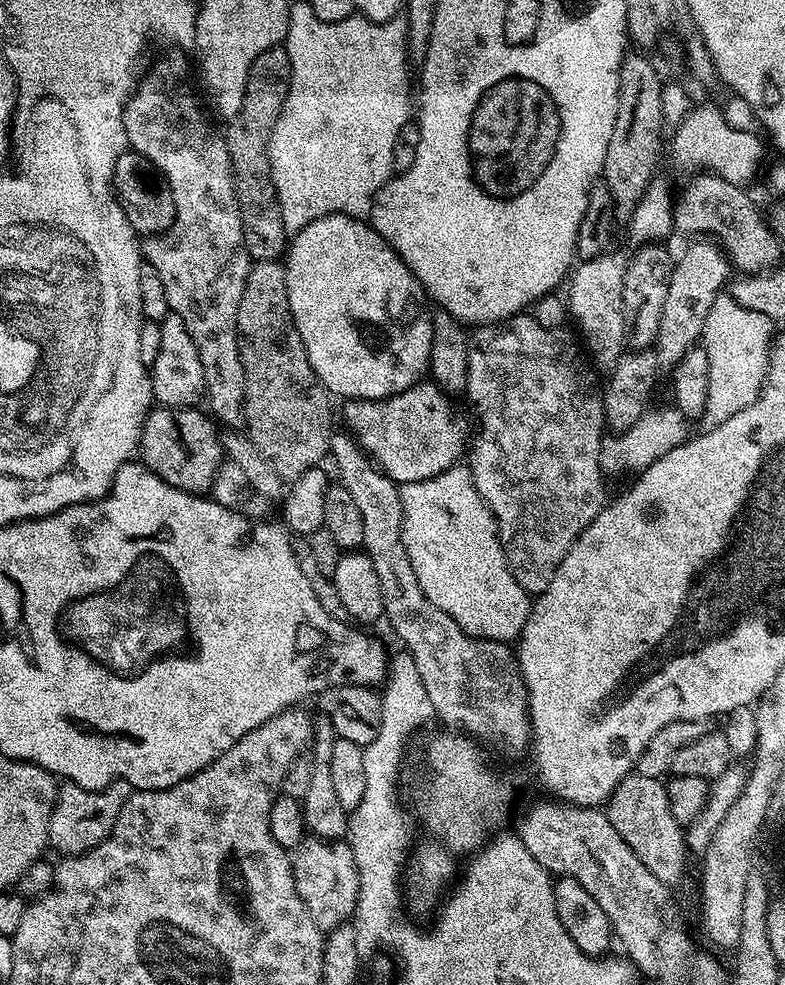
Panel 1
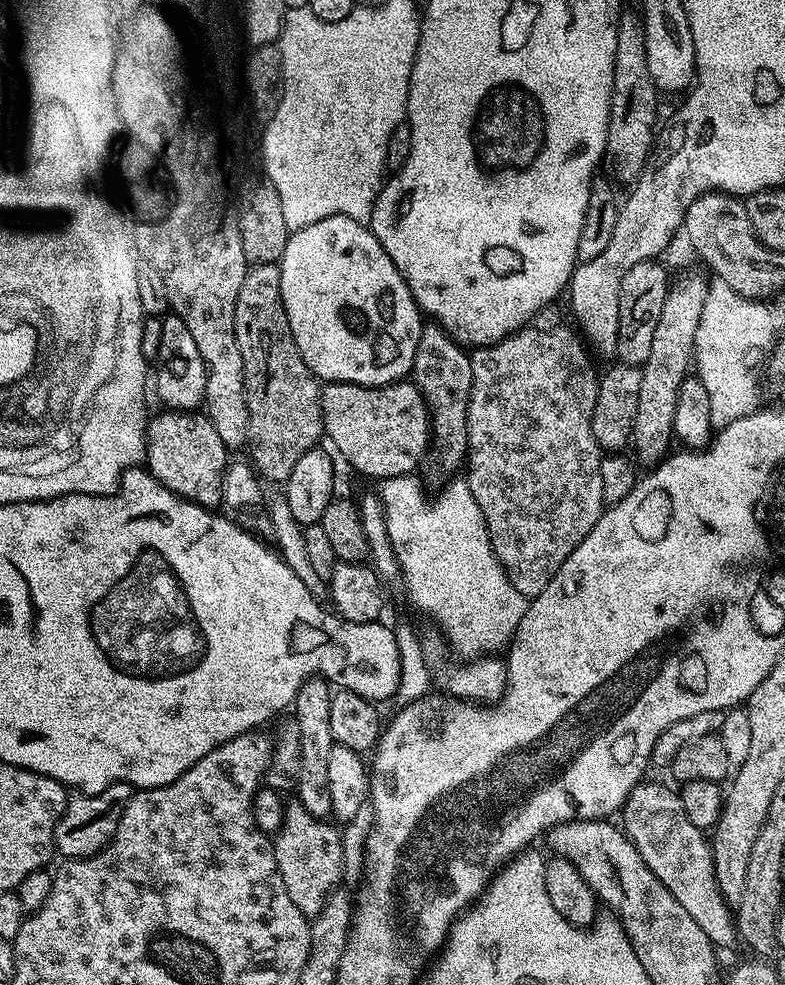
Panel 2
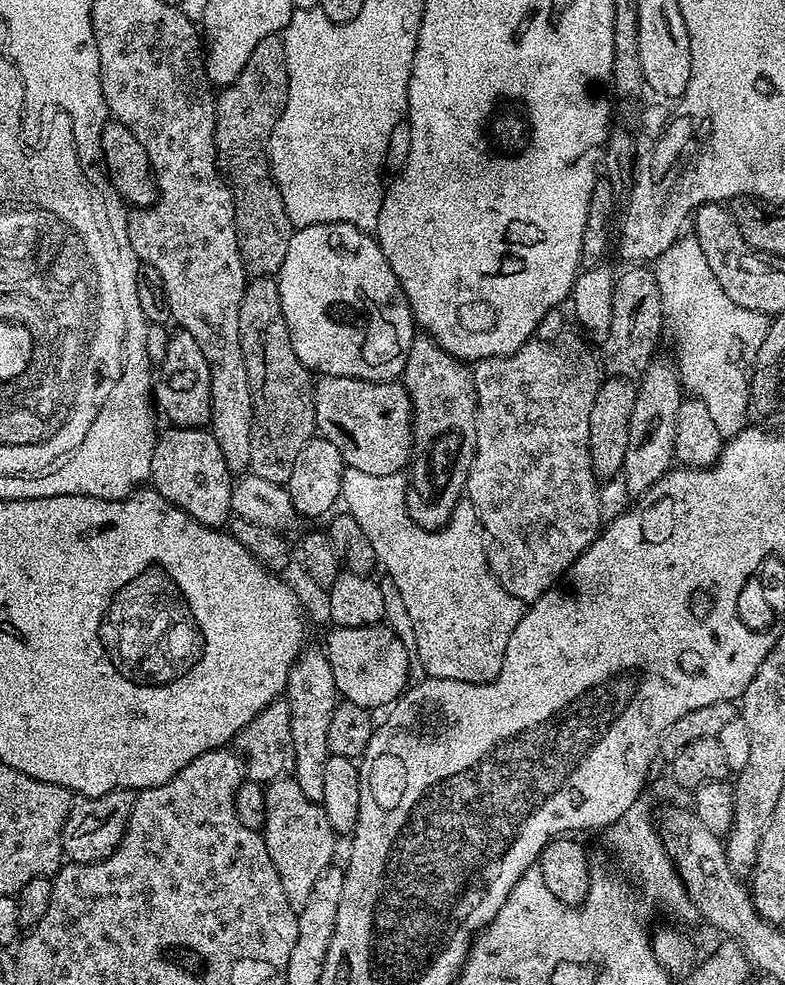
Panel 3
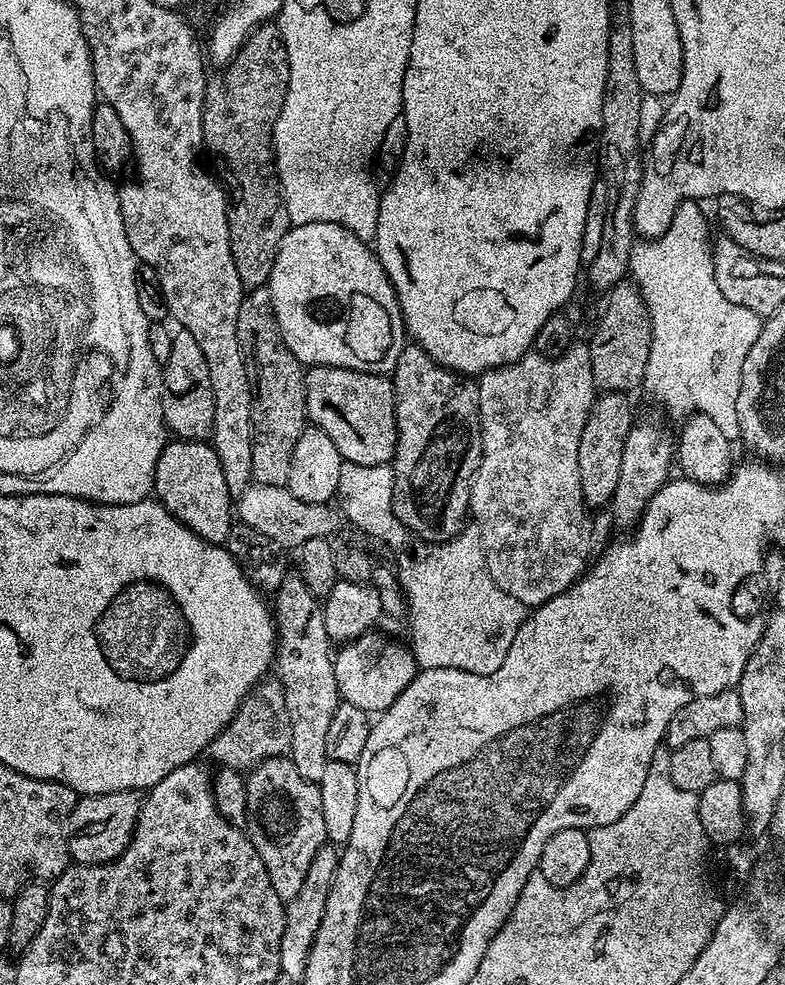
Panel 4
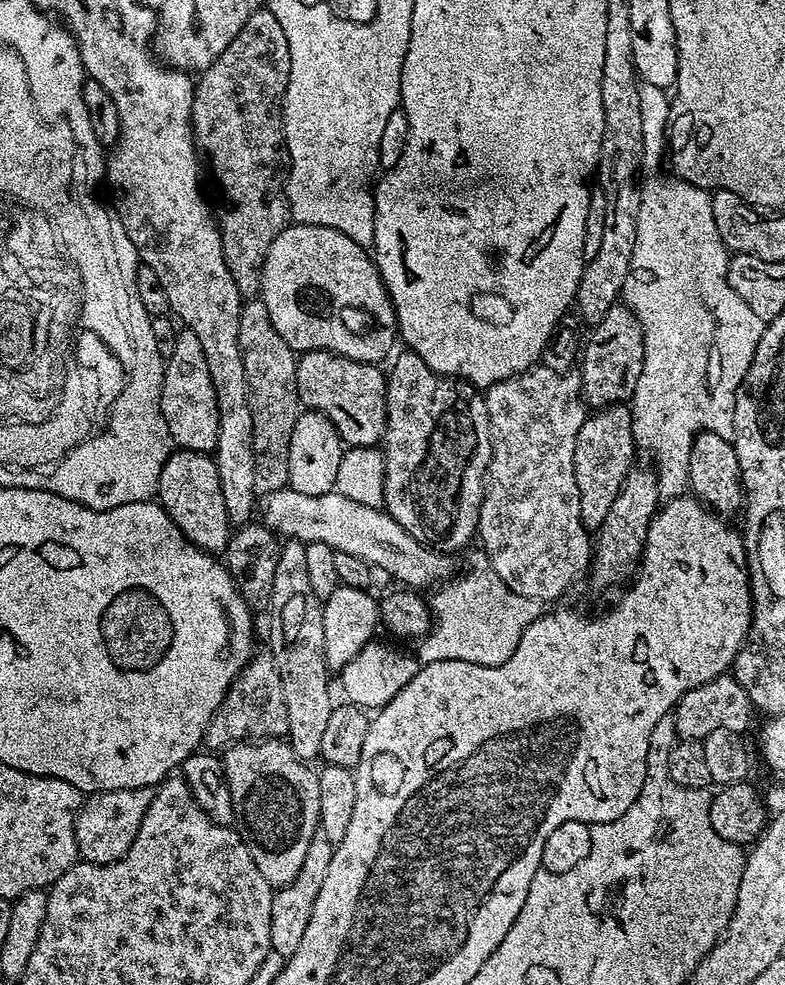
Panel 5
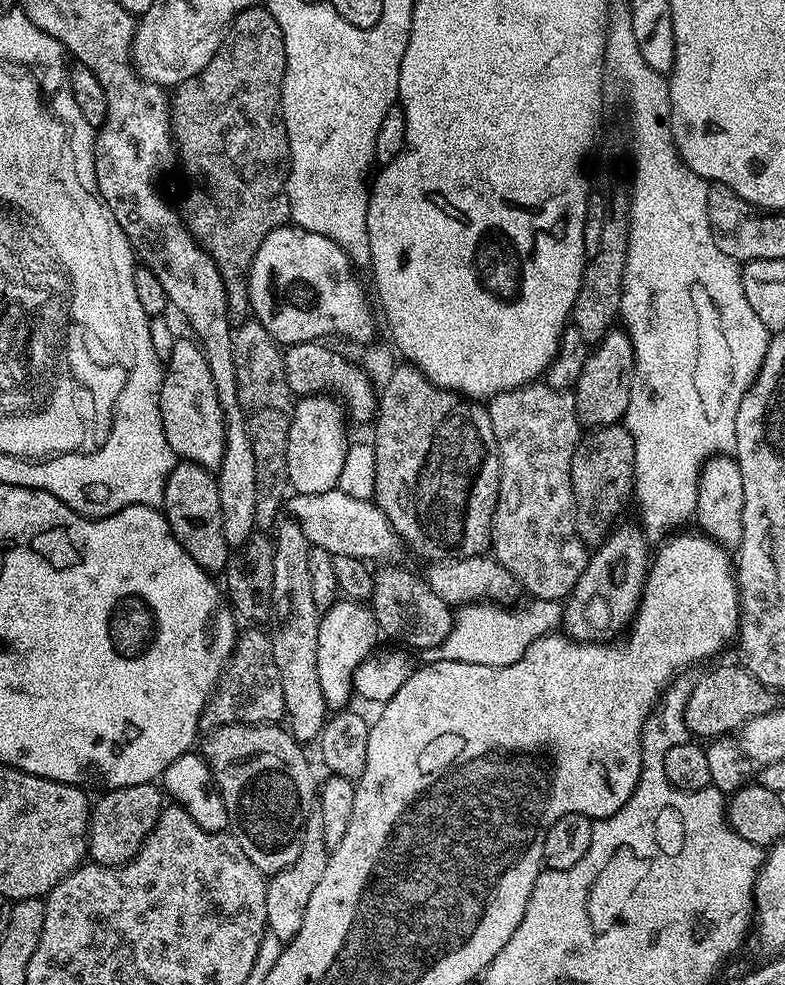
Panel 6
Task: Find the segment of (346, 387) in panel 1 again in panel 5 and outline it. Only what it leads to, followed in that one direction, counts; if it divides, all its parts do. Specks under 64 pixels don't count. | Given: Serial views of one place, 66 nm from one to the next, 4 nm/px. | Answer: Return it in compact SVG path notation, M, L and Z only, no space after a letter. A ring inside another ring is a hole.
M295 222L289 223L288 227L283 228L278 234L278 238L274 238L274 242L270 242L270 250L264 259L262 274L260 275L260 294L258 299L266 306L266 314L270 316L270 322L274 324L274 330L278 330L282 342L286 342L286 346L290 346L293 352L297 354L335 352L337 356L345 356L354 362L379 365L381 363L380 360L386 359L385 361L387 361L389 359L388 351L395 344L398 344L396 311L392 305L391 298L388 297L388 291L380 277L380 271L376 268L375 259L370 255L369 249L358 246L358 242L346 238L346 234L342 234L333 228L319 228L313 224L298 224Z

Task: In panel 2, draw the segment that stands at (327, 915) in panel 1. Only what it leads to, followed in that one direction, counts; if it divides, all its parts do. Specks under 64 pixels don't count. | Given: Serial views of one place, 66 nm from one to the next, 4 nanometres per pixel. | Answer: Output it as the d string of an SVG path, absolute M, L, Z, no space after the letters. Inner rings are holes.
M292 802L284 809L284 820L275 833L274 847L278 870L282 874L282 882L286 882L290 902L294 902L304 916L314 918L328 903L333 891L331 888L346 876L341 829L328 820L314 818L314 814L306 811L299 802Z

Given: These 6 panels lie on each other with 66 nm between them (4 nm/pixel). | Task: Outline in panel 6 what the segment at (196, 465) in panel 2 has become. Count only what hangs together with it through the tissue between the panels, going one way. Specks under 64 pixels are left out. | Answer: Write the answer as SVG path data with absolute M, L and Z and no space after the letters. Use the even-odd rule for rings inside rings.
M180 460L172 467L164 491L163 511L174 538L209 574L223 573L230 559L230 549L222 534L222 502L218 502L216 476L209 469L189 460Z

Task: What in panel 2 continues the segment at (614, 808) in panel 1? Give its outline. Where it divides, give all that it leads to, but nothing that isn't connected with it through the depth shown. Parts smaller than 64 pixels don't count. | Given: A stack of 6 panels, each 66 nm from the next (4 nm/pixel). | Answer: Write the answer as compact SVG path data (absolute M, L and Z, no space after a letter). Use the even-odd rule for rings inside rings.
M648 783L637 784L628 795L622 809L624 835L632 841L642 862L656 875L658 882L662 882L662 886L666 886L666 890L678 898L682 910L686 910L686 914L690 914L690 918L702 926L706 938L710 938L713 945L737 943L734 912L729 901L720 893L709 837L685 818L680 793L675 787L672 789L664 784Z

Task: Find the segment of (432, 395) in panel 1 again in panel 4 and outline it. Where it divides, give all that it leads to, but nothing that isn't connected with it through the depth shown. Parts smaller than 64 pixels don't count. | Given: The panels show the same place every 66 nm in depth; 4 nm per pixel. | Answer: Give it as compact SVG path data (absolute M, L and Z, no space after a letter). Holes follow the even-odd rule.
M338 366L309 367L304 374L304 393L308 419L338 446L341 461L358 466L391 464L396 454L396 399L394 386L387 375L379 372L359 372Z

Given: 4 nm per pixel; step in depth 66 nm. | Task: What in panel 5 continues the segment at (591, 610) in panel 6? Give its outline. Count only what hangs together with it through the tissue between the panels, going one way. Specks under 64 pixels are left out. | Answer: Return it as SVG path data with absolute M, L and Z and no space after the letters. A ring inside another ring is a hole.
M651 467L631 468L624 479L618 498L614 498L614 506L610 506L606 518L600 523L598 529L600 541L598 539L595 541L594 555L590 565L590 577L592 576L594 587L612 588L615 584L624 586L633 579L640 557L644 554L650 522L656 515L661 500L660 479L656 477L655 471Z

